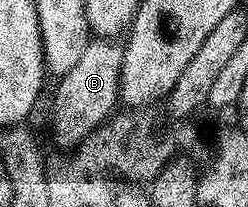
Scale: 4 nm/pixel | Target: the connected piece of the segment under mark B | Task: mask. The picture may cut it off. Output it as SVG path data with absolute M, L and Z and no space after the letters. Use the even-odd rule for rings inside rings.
M99 37L91 41L77 65L58 76L55 96L51 99L51 135L59 149L80 147L112 114L119 98L119 74L123 64L123 47ZM107 115L107 116L106 116Z

